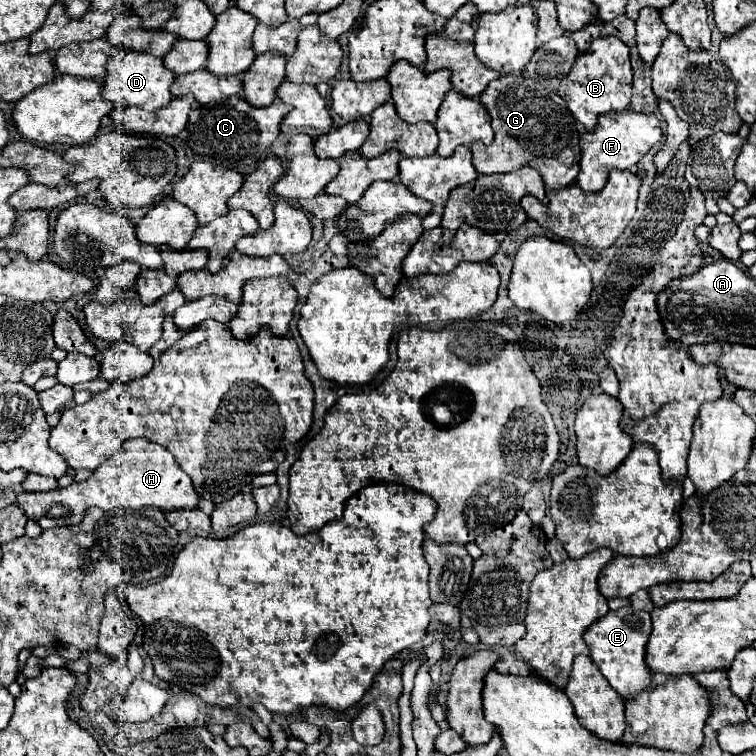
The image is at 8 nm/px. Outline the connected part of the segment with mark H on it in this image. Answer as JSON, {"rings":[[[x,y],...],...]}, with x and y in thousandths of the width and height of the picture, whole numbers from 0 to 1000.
{"rings":[[[194,581],[165,583],[142,610],[136,610],[118,634],[97,639],[91,644],[78,644],[60,652],[28,652],[22,668],[36,679],[38,687],[49,689],[54,700],[99,694],[110,689],[118,671],[144,673],[187,673],[208,671],[213,676],[255,673],[261,671],[263,655],[253,642],[247,626],[239,623],[231,604],[213,589]]]}

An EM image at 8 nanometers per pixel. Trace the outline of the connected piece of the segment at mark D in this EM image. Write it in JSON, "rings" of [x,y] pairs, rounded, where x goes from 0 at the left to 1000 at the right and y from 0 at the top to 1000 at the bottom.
{"rings":[[[168,67],[157,75],[156,69],[147,74],[142,83],[142,99],[136,104],[136,120],[134,128],[152,142],[187,142],[192,147],[208,147],[216,139],[226,134],[224,115],[229,110],[231,99],[218,91],[213,75],[200,75],[197,70],[179,70]]]}

